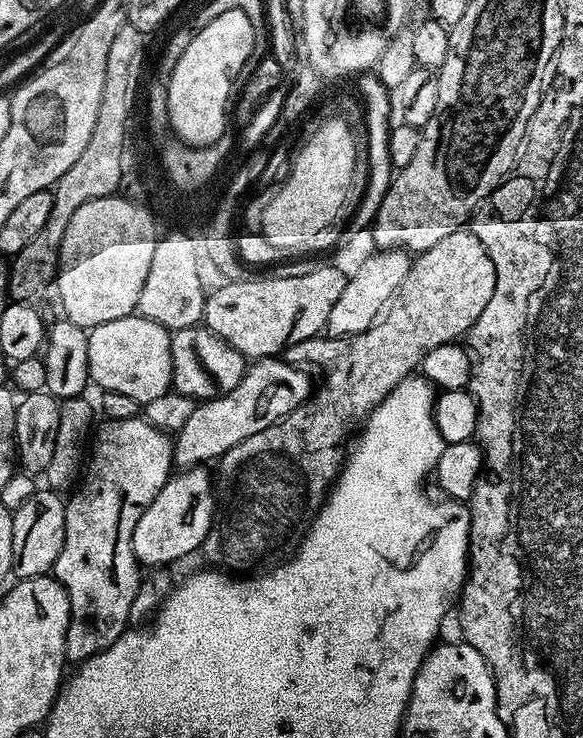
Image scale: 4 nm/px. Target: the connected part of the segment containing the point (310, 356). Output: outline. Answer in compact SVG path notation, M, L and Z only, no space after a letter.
M457 230L446 234L442 242L430 246L430 250L419 253L413 259L412 268L406 274L402 286L392 297L382 318L377 319L372 327L357 336L311 336L309 340L284 349L282 356L289 364L317 364L320 368L328 368L328 373L324 376L324 385L321 388L319 385L302 406L298 406L289 416L282 417L266 430L250 434L250 438L226 450L226 454L220 457L218 467L225 488L222 500L228 505L219 509L202 545L202 553L212 563L209 565L213 569L252 568L264 555L284 552L292 539L295 541L303 537L312 525L312 520L320 513L324 497L340 474L346 459L345 449L340 449L344 439L361 427L370 413L391 394L394 386L401 384L407 376L413 375L421 367L423 359L432 350L443 344L459 341L472 329L474 322L478 322L478 314L486 310L490 294L494 294L495 281L494 262L490 262L490 254L486 254L482 242L478 242L478 238L470 230Z

